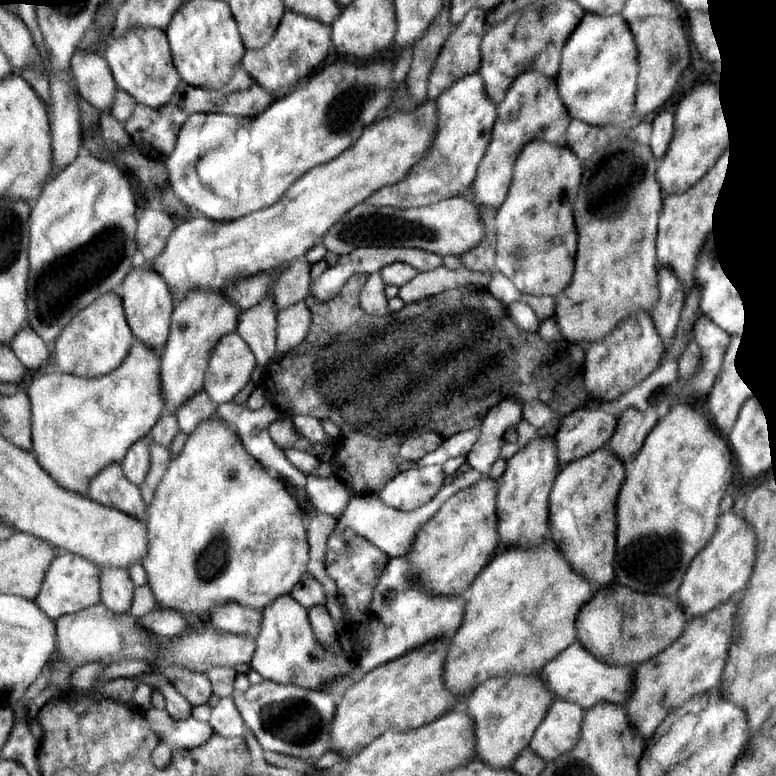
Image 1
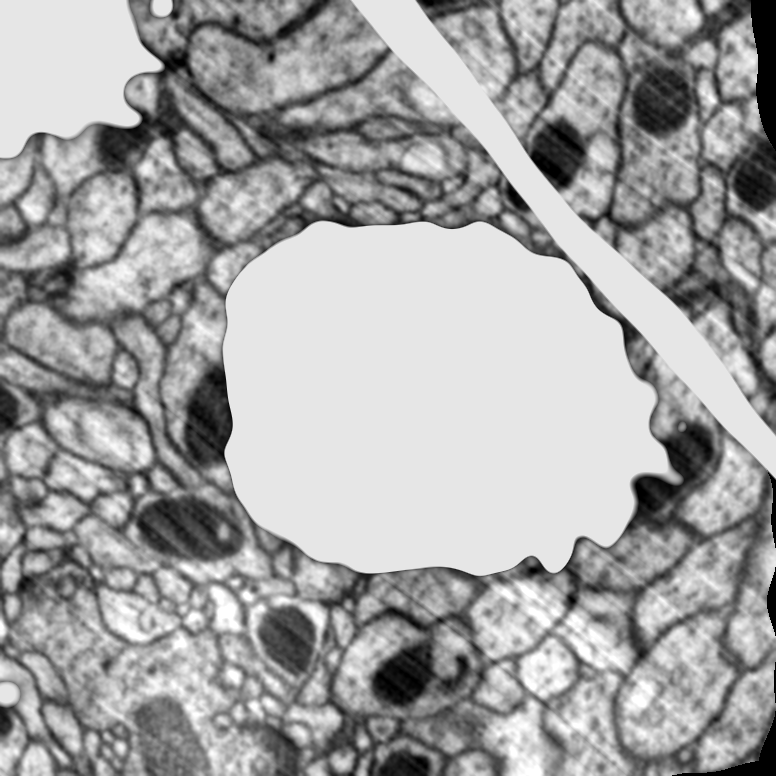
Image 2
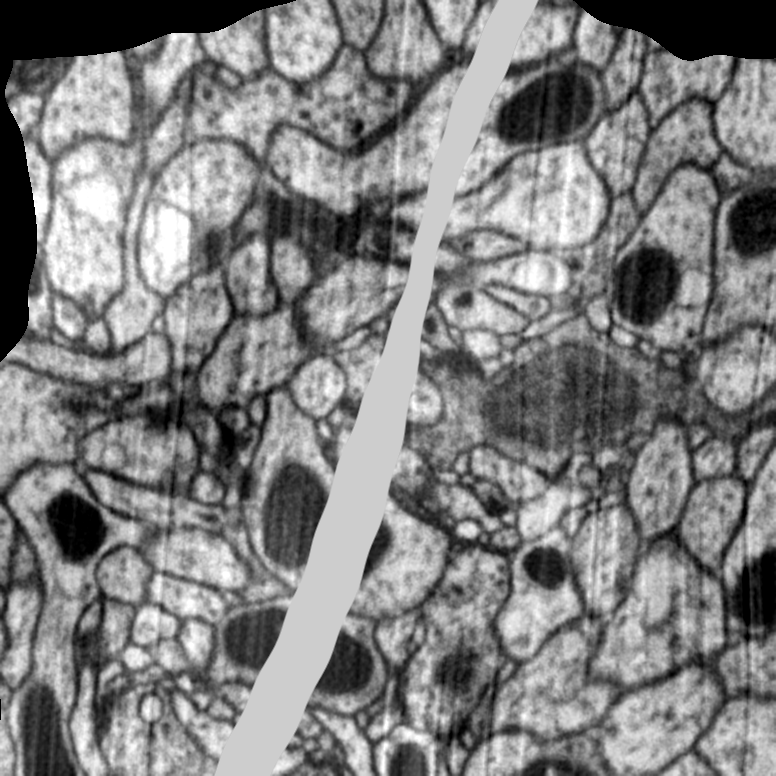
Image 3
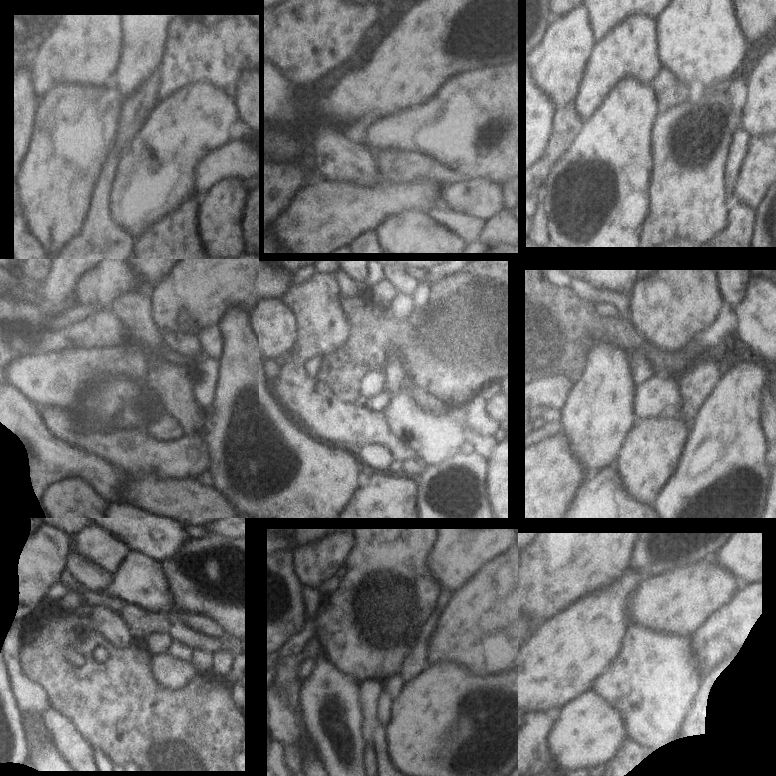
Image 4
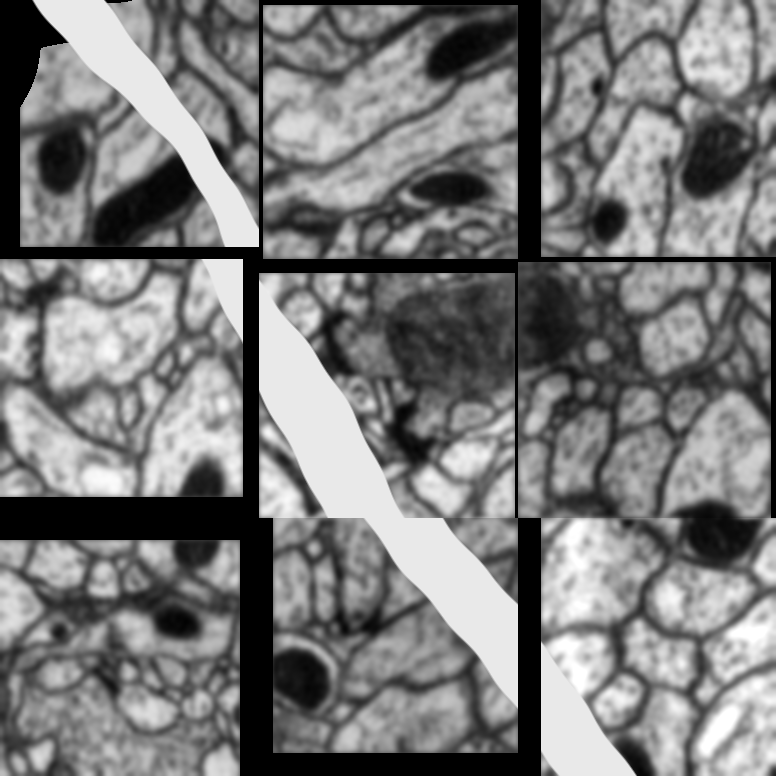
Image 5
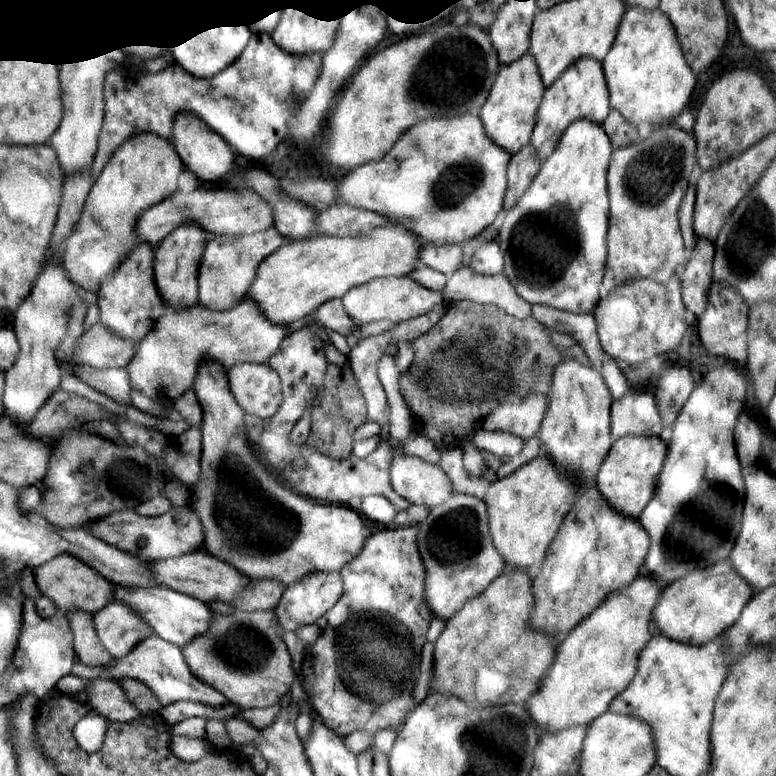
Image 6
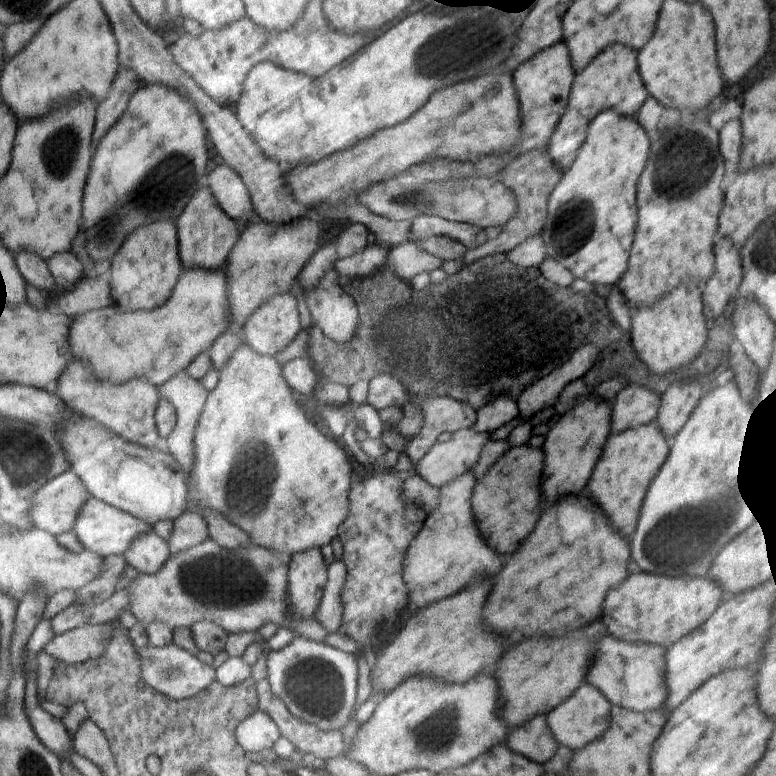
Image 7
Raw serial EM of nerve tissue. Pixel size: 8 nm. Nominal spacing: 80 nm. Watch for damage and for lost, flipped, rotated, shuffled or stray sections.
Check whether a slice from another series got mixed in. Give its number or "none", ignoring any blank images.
none

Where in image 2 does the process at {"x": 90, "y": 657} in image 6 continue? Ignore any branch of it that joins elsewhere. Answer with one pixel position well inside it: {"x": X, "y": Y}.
{"x": 206, "y": 535}

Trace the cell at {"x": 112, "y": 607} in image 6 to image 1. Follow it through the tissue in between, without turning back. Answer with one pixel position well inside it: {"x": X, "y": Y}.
{"x": 3, "y": 642}

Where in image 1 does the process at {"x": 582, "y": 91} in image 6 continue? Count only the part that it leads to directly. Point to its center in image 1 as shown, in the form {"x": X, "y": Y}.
{"x": 533, "y": 110}

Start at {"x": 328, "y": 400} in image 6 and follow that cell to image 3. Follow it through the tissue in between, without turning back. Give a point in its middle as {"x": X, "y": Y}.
{"x": 572, "y": 392}

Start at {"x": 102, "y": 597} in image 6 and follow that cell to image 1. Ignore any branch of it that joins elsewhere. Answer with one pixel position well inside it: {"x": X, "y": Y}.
{"x": 18, "y": 566}

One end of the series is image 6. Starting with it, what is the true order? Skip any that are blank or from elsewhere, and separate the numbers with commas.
6, 4, 3, 2, 7, 5, 1

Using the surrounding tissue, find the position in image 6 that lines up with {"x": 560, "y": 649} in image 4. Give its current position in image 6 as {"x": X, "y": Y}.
{"x": 575, "y": 674}

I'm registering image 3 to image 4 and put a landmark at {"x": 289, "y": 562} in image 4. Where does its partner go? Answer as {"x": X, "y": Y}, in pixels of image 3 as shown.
{"x": 368, "y": 630}

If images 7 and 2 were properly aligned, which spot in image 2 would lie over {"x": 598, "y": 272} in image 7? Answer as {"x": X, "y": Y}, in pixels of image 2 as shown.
{"x": 582, "y": 207}

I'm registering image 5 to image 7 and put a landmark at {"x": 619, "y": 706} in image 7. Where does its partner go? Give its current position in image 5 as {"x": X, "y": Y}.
{"x": 662, "y": 692}

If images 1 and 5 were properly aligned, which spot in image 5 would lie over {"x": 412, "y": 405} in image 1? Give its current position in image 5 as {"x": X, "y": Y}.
{"x": 473, "y": 374}

